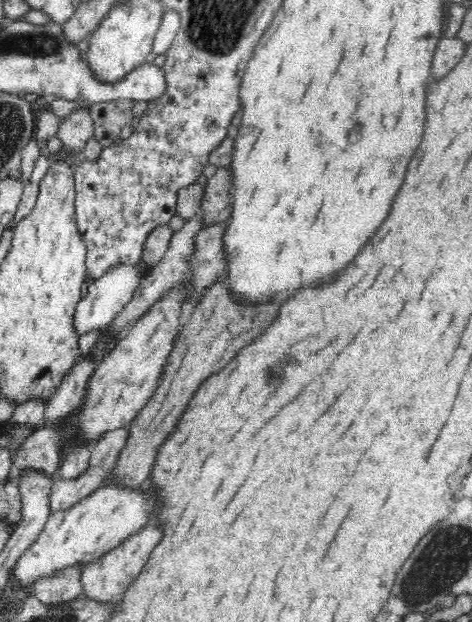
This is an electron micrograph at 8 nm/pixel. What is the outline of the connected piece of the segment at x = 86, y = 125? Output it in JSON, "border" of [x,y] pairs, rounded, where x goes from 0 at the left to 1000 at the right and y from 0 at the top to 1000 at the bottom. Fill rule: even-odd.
{"border":[[[176,172],[159,174],[148,185],[129,190],[119,219],[146,243],[172,243],[184,227],[199,220],[199,198],[191,178]]]}

